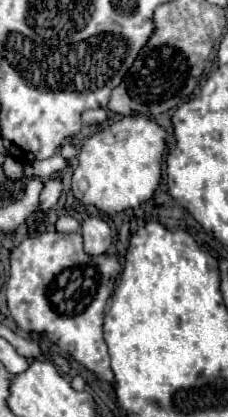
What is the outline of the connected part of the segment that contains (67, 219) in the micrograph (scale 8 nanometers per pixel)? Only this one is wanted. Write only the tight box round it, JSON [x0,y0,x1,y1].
[55,216,79,232]

